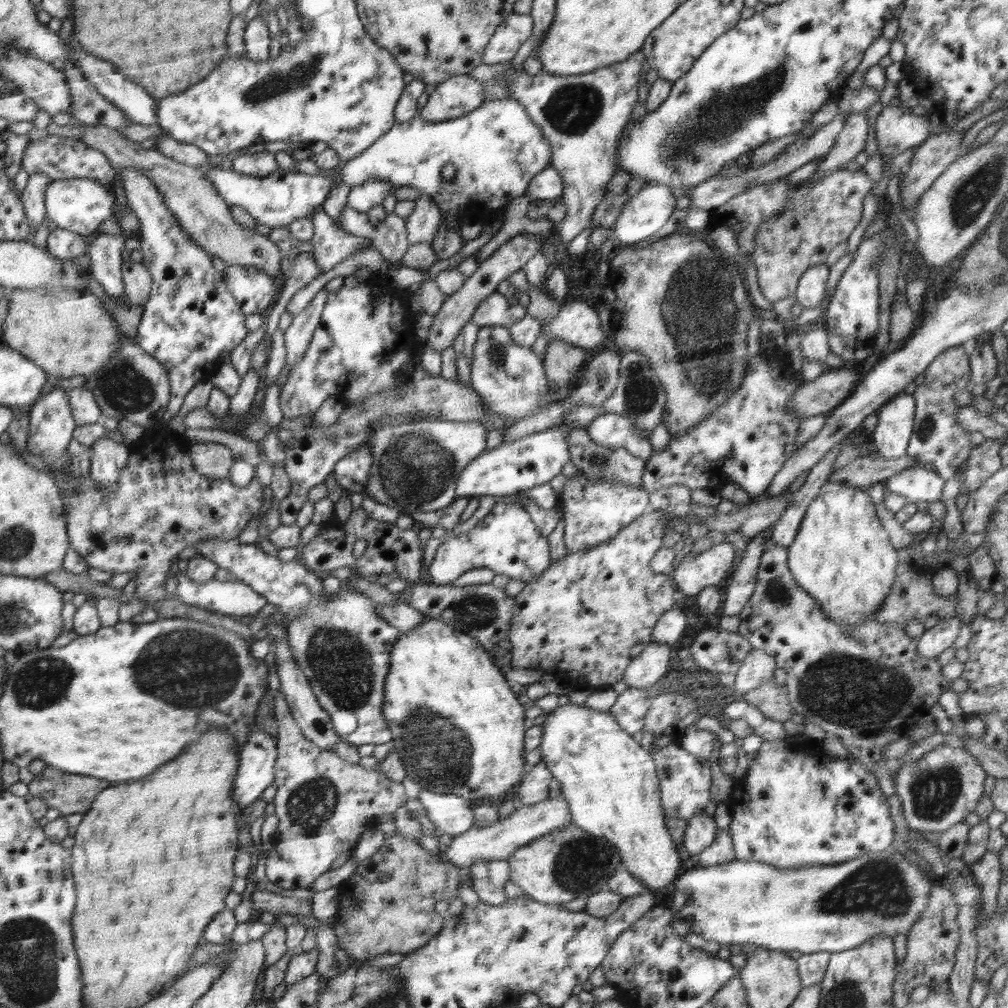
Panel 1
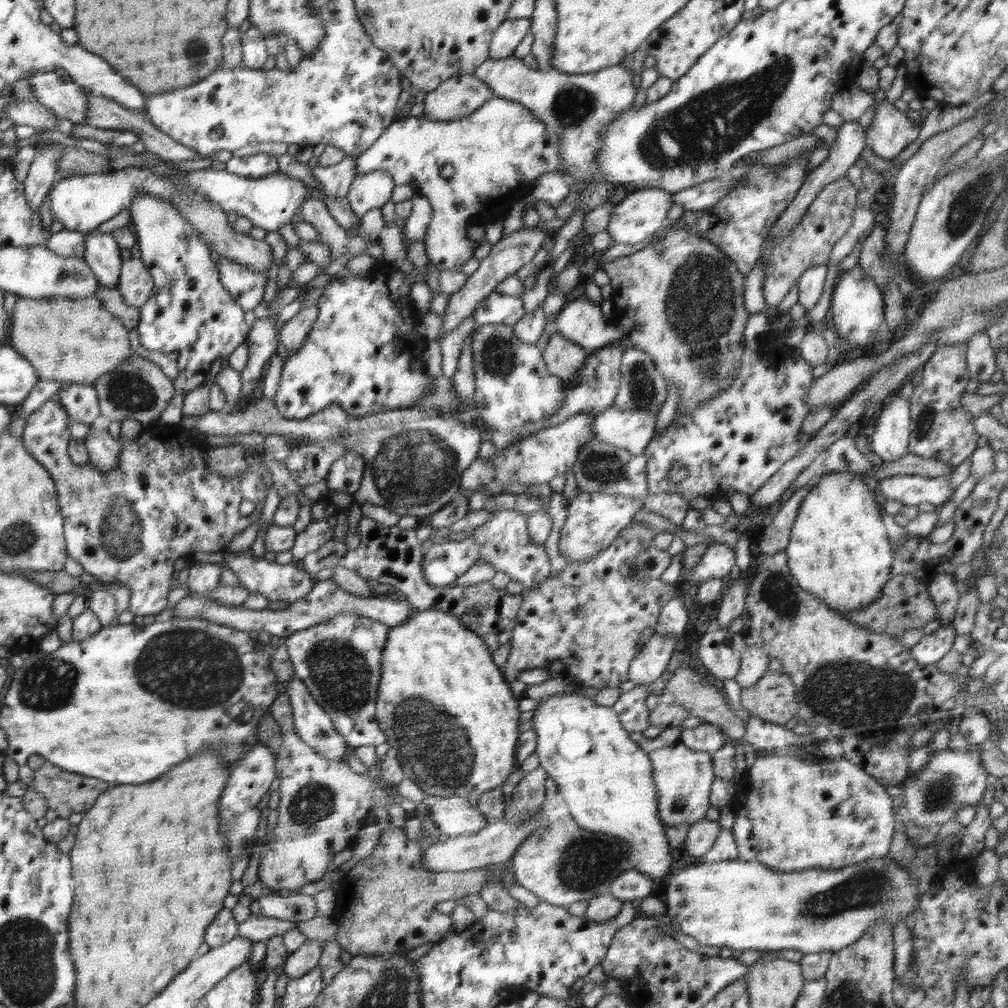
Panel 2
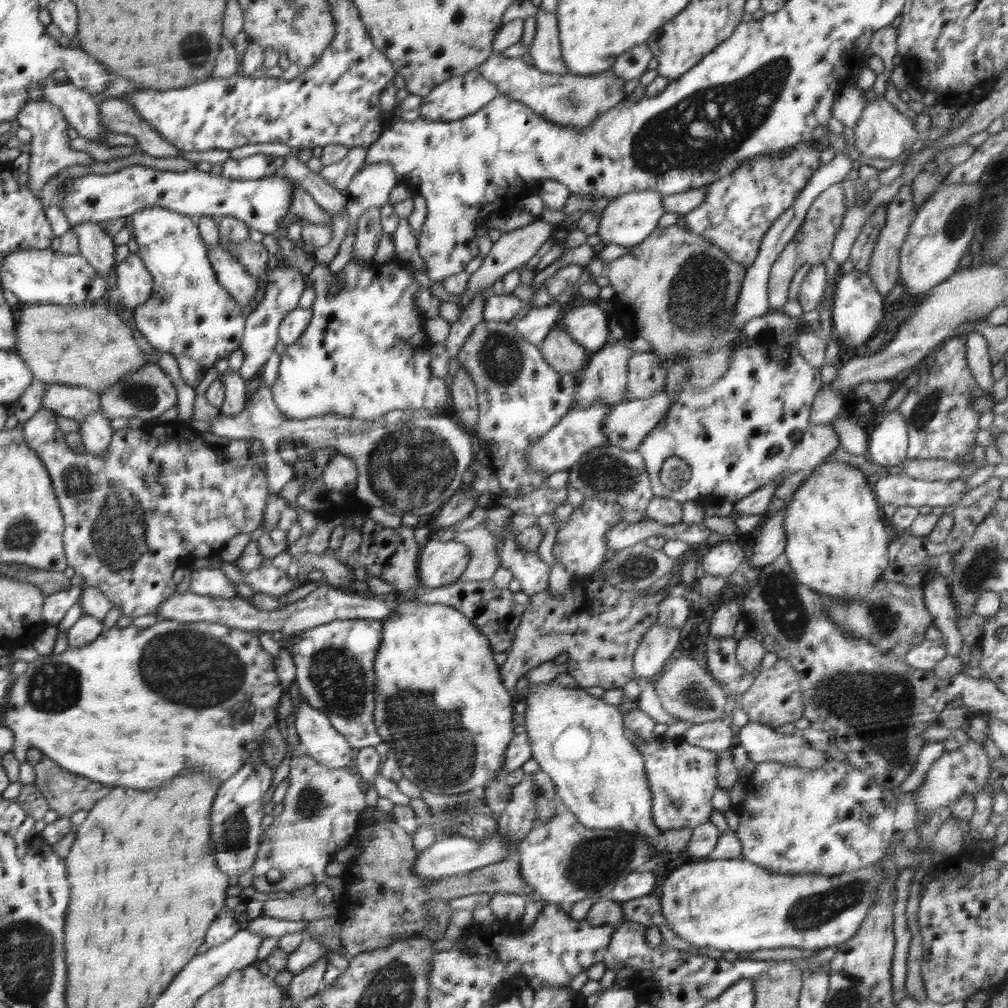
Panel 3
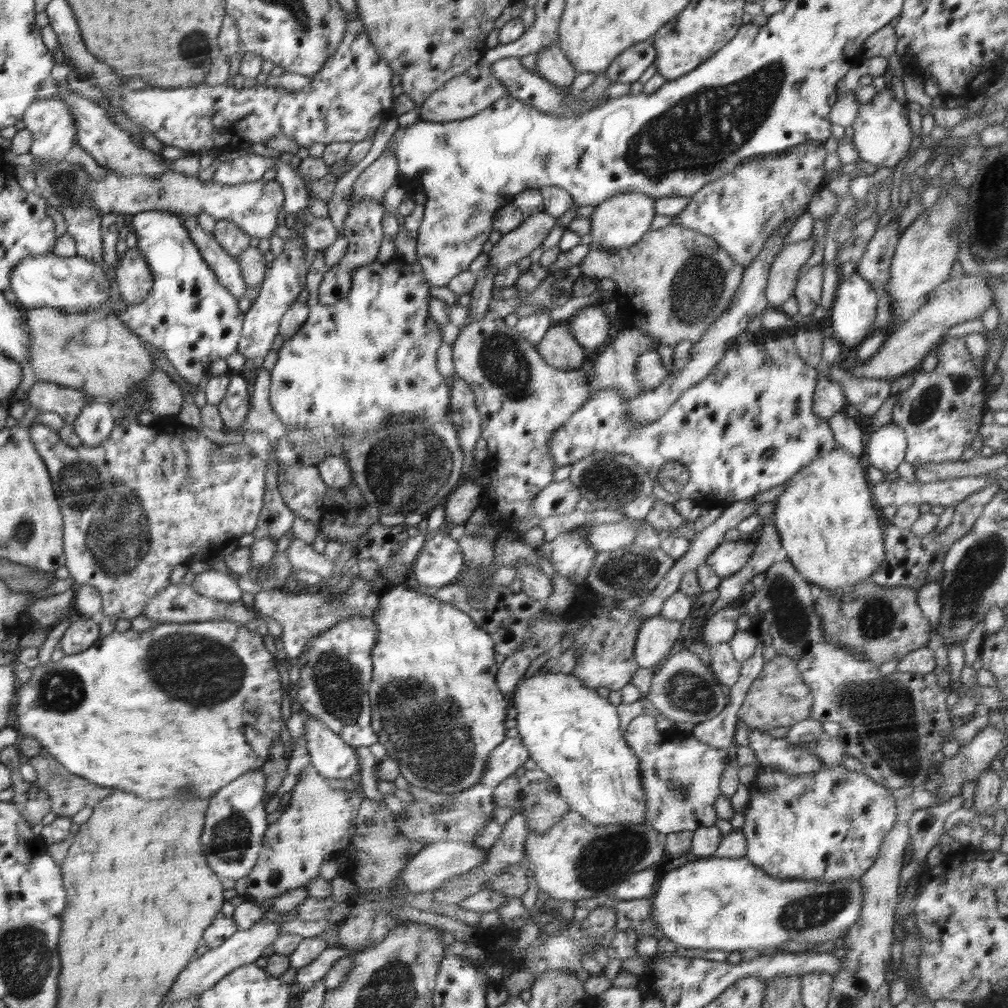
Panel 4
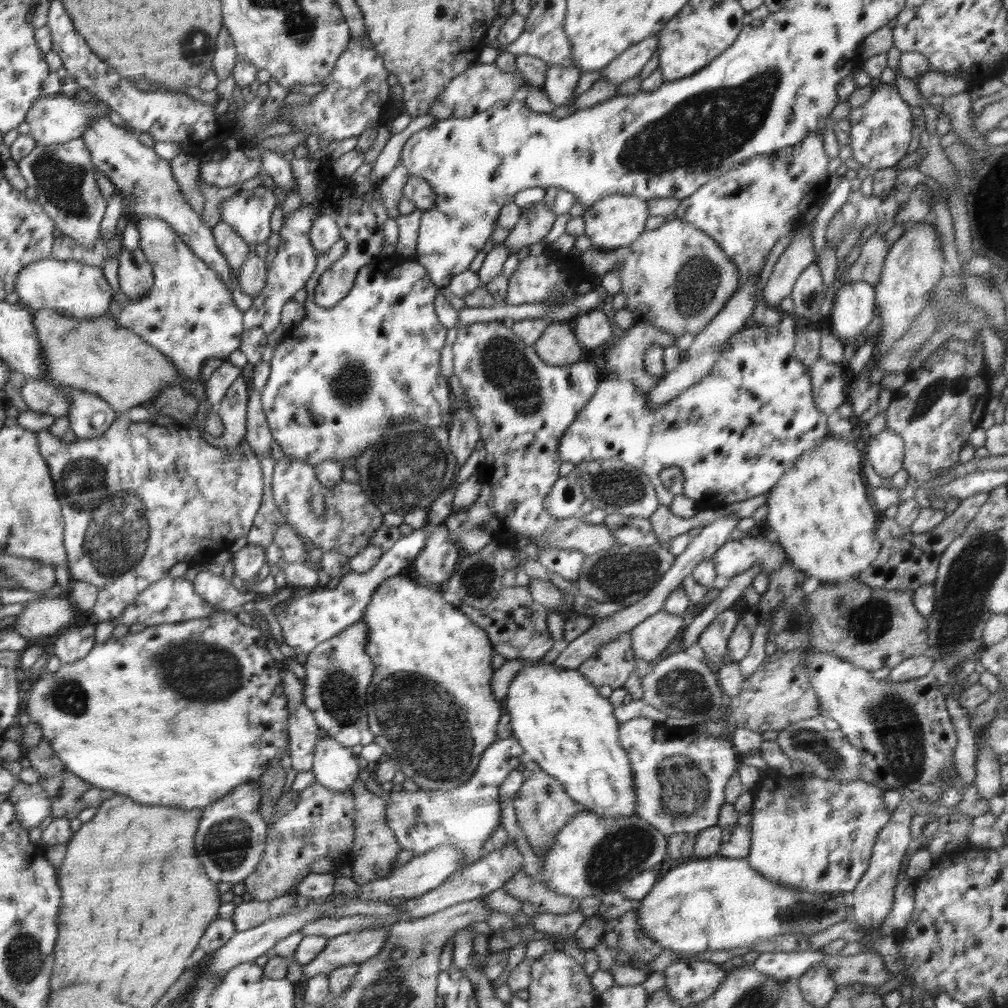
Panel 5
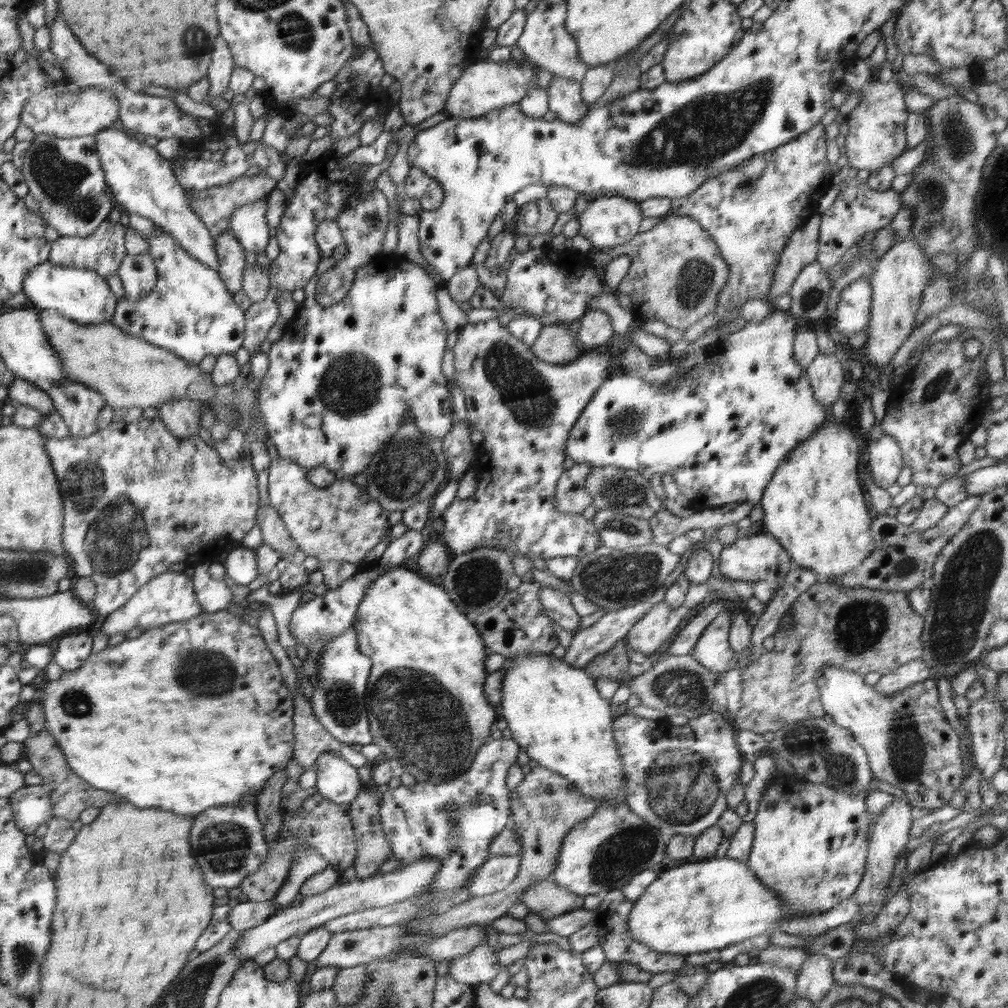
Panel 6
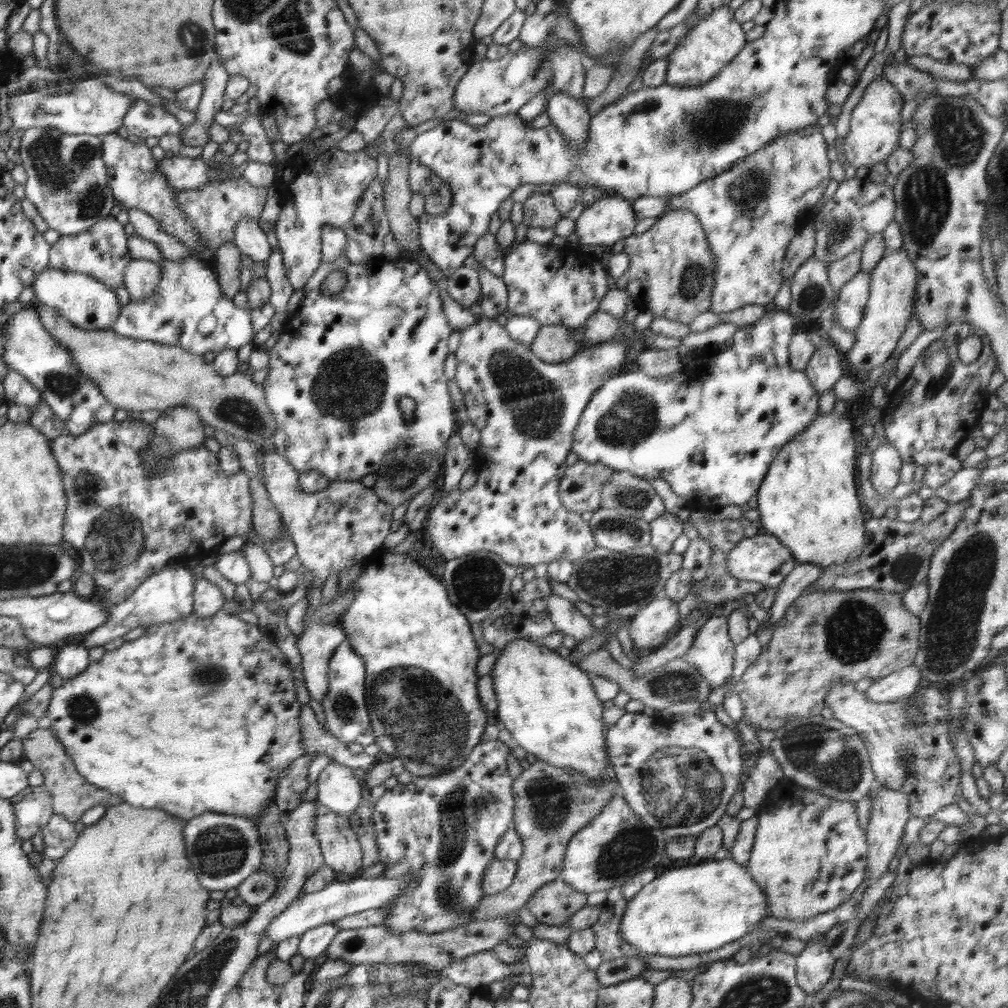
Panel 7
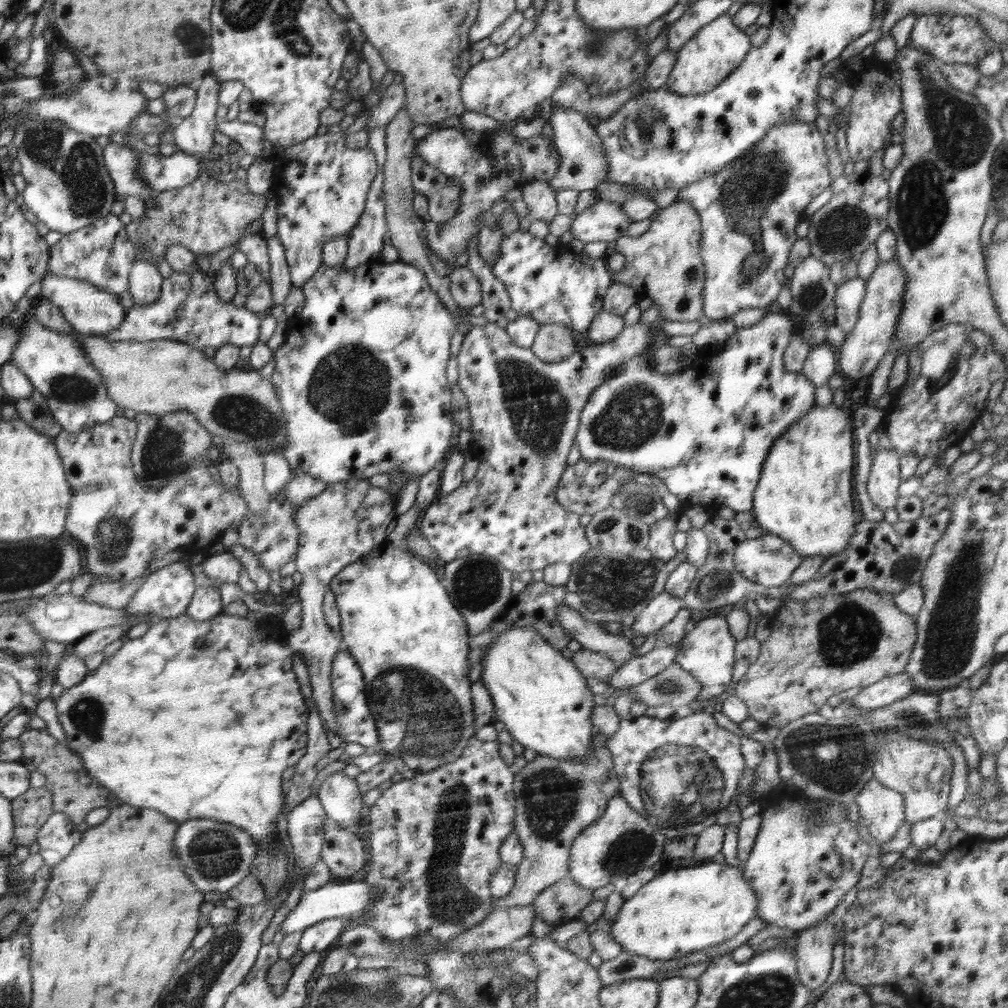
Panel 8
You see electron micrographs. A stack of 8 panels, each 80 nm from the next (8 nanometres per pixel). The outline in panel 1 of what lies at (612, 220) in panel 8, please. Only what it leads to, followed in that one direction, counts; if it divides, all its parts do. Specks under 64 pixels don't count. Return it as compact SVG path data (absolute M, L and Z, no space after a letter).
M652 184L629 198L612 227L617 245L629 246L658 232L674 212L678 196L665 184Z

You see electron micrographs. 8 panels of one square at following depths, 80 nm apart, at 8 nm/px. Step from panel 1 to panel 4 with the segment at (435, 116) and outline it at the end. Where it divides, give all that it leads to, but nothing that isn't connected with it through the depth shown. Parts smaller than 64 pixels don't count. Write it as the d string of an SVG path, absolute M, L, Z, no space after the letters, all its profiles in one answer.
M480 63L467 68L462 74L448 80L442 87L430 94L420 107L419 118L424 121L451 121L461 120L474 116L477 112L488 108L498 99L507 97L506 88L494 78L489 65Z

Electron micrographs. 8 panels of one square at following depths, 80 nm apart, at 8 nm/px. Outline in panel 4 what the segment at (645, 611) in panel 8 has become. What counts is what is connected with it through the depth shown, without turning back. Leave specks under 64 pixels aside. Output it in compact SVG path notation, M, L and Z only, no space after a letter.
M662 615L648 617L638 629L634 658L638 668L654 671L670 656L670 650L681 631L679 620L666 620Z

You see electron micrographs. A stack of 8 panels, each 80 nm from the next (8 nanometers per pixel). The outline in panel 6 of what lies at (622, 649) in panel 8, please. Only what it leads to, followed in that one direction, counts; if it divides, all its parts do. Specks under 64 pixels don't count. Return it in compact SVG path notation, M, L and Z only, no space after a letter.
M541 586L539 599L545 613L554 624L561 626L564 630L570 630L573 634L580 631L578 626L580 626L581 616L574 610L569 595L558 589Z

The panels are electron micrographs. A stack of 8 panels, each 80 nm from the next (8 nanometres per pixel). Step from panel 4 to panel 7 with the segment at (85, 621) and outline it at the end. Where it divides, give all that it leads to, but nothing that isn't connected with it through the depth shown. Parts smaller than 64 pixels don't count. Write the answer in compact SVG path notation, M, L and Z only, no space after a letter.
M74 640L67 641L53 661L54 674L59 674L63 682L76 678L90 663L88 651L83 644L78 644Z

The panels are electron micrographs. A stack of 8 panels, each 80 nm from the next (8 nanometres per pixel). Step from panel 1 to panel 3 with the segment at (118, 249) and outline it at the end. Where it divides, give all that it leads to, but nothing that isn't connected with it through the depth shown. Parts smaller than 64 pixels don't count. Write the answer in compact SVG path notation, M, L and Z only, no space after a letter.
M82 224L82 226L74 226L71 230L78 235L79 253L85 257L87 261L102 276L106 276L114 266L114 241L104 232L99 224Z

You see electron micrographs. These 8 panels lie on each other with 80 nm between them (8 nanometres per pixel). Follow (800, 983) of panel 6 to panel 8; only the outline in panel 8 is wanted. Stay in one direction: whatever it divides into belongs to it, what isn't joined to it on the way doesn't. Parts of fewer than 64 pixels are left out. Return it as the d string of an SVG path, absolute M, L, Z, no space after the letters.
M823 920L795 936L798 980L808 991L816 990L828 979L832 968L834 936L835 926Z

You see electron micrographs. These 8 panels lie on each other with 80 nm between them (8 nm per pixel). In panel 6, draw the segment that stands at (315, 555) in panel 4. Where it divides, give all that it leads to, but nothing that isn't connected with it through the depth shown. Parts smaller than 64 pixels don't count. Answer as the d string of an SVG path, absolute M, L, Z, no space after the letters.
M272 506L259 508L256 523L261 532L263 544L271 546L280 552L284 556L283 558L291 560L299 548L293 537L290 536L290 531L286 528L278 511Z

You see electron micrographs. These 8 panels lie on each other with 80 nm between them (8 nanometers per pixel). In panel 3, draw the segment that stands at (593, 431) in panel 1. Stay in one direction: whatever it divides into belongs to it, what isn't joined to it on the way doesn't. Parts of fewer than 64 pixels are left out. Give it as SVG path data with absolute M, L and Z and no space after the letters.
M666 386L646 400L627 400L615 404L602 422L610 445L626 451L637 451L650 429L667 413L671 395Z

